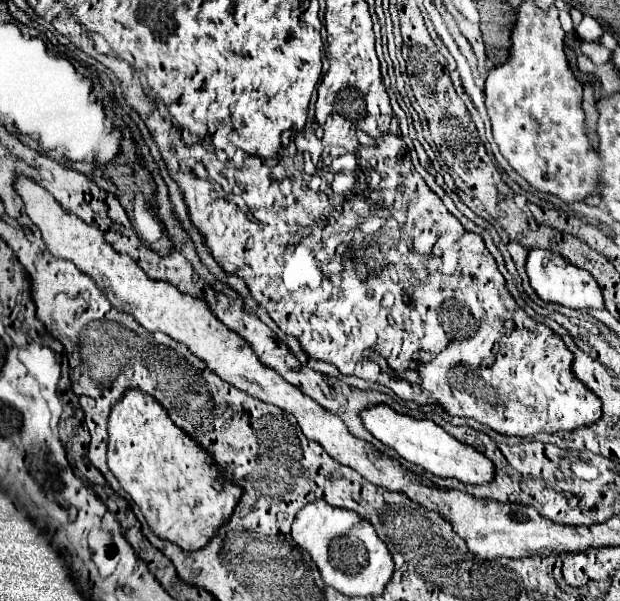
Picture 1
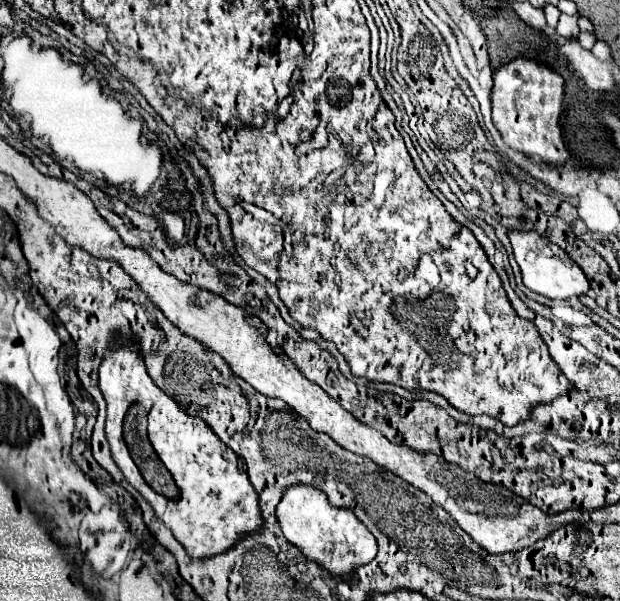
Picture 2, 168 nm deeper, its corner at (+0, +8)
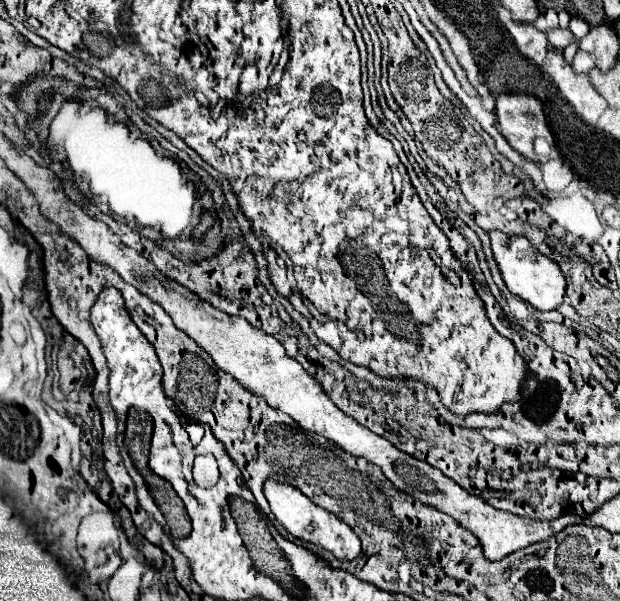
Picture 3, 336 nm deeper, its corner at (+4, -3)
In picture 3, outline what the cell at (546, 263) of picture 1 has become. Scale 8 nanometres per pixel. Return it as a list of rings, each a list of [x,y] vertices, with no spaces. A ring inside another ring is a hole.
[[[498,230],[488,232],[488,236],[494,260],[500,268],[506,288],[514,296],[530,302],[536,310],[556,310],[564,300],[564,288],[566,288],[566,280],[556,262],[540,254],[524,236],[506,236],[504,232]]]

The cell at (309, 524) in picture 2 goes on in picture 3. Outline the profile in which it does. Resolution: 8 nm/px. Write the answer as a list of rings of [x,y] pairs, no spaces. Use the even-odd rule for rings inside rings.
[[[266,478],[264,482],[264,496],[270,504],[270,510],[274,514],[274,518],[294,536],[300,538],[304,542],[312,542],[316,546],[322,546],[324,550],[332,552],[336,558],[340,560],[352,560],[362,552],[360,546],[360,538],[352,532],[352,528],[348,524],[344,524],[340,518],[332,516],[330,512],[326,512],[324,508],[316,506],[308,496],[304,496],[298,488],[290,486],[290,484],[282,484],[276,480]]]

